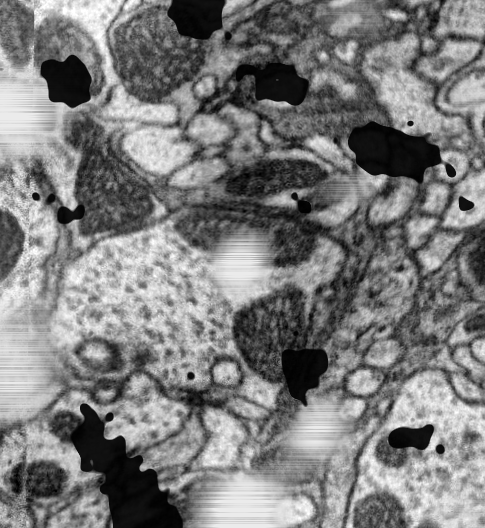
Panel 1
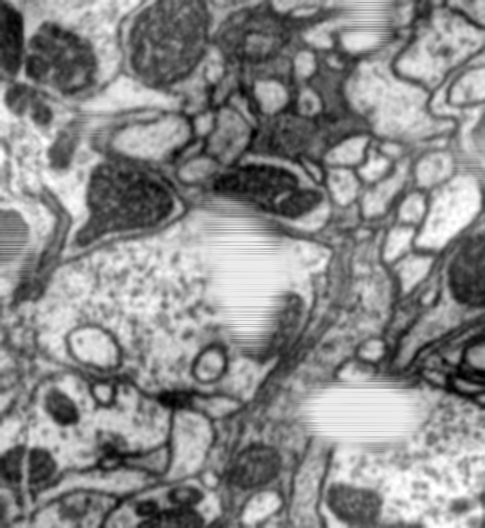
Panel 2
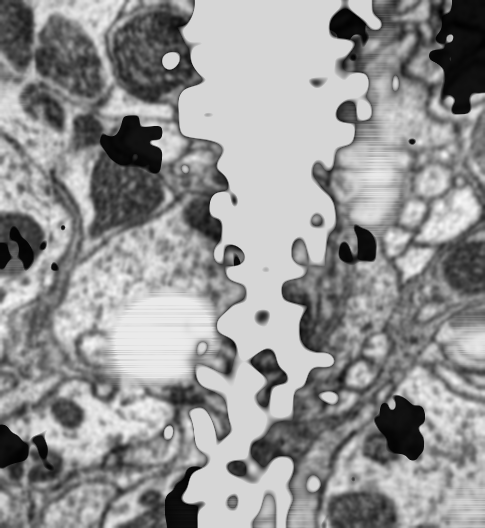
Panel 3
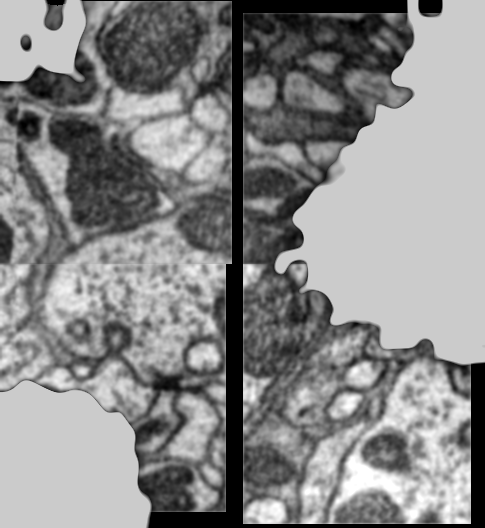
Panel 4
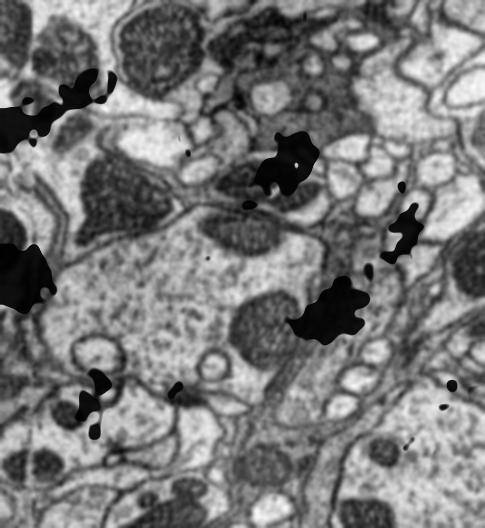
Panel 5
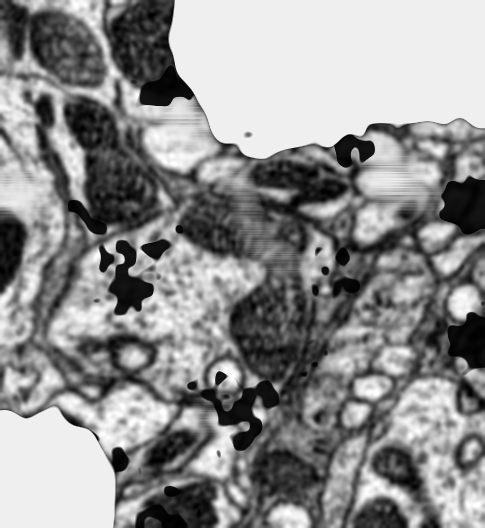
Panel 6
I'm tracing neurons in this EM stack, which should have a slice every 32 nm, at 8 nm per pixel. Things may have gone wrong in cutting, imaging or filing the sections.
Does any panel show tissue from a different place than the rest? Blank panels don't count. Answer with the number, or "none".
none

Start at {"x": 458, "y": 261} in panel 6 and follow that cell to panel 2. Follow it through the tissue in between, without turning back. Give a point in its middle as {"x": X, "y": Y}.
{"x": 416, "y": 267}

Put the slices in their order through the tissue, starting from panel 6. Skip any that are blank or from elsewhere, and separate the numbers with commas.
6, 4, 1, 3, 5, 2

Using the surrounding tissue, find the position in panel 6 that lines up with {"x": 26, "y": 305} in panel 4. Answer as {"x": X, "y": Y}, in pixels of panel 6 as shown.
{"x": 26, "y": 326}

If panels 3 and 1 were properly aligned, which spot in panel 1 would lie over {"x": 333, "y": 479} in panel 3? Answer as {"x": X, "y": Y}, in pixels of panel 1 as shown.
{"x": 355, "y": 484}

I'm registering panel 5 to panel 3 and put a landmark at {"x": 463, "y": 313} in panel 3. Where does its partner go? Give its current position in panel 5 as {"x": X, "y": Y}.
{"x": 479, "y": 319}

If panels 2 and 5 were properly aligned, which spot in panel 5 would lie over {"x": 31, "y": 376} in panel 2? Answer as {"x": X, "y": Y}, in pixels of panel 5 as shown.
{"x": 35, "y": 387}

